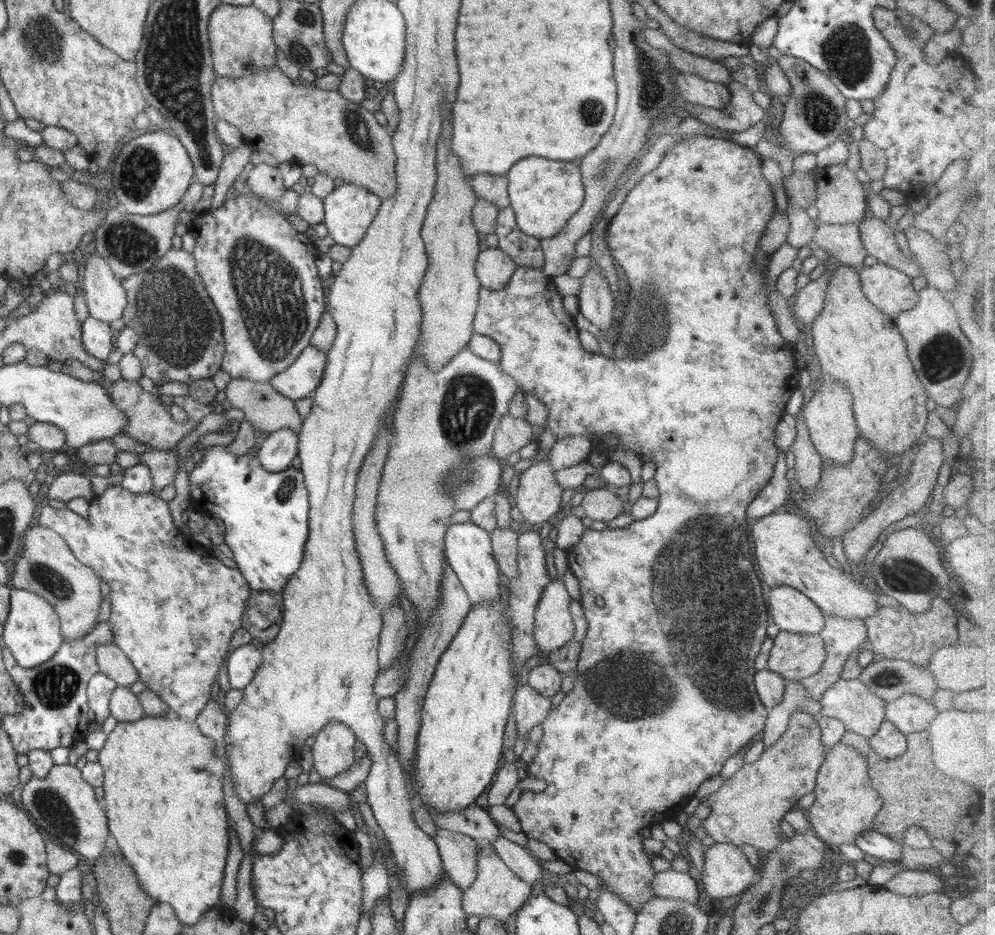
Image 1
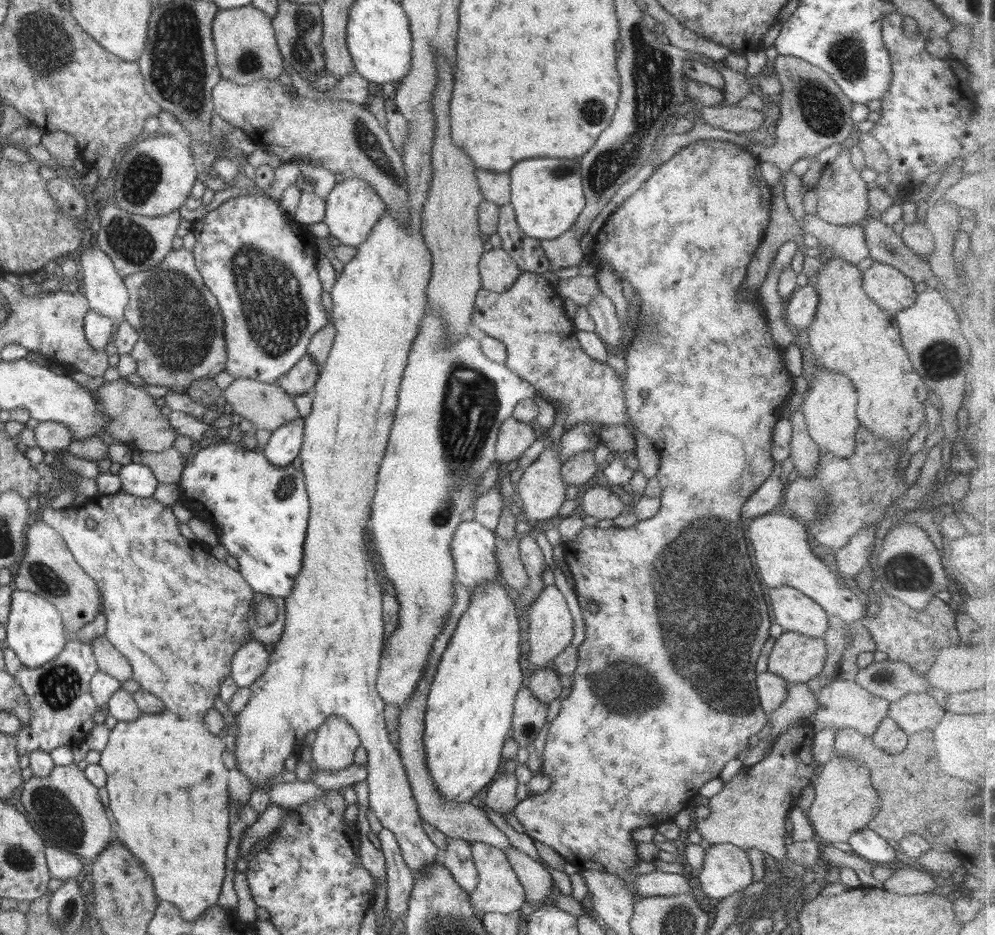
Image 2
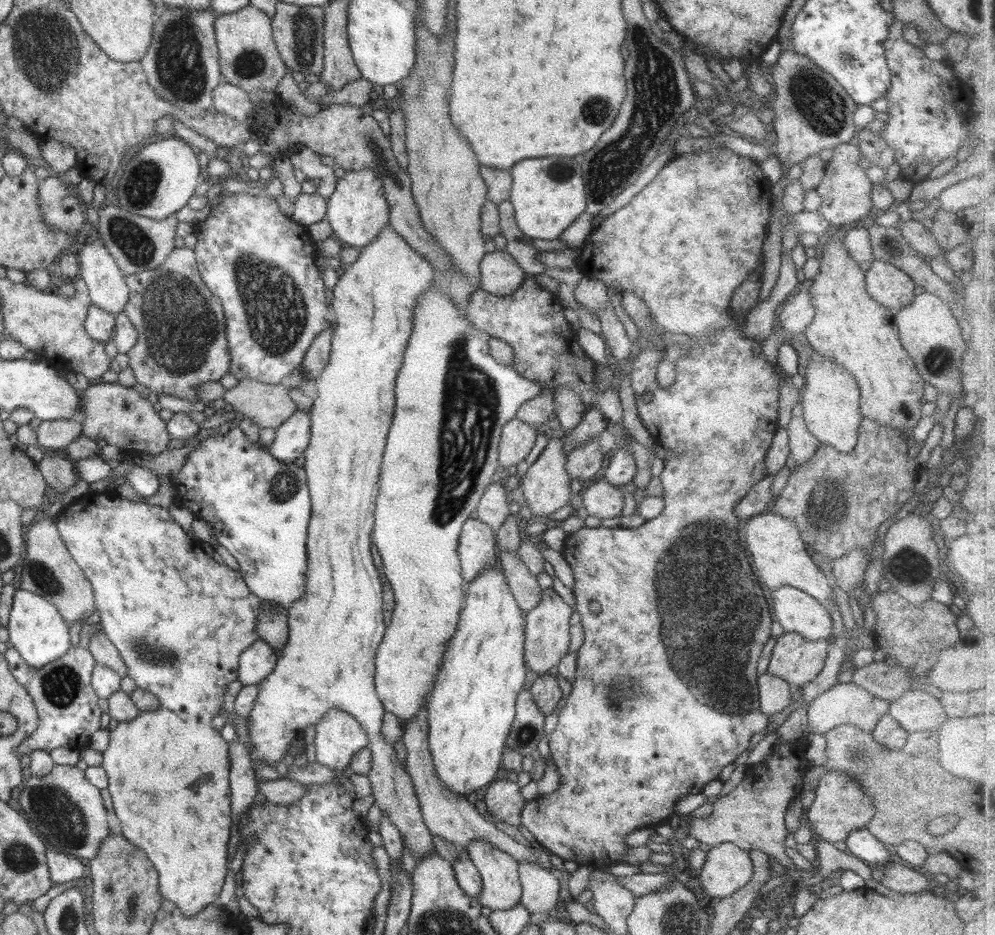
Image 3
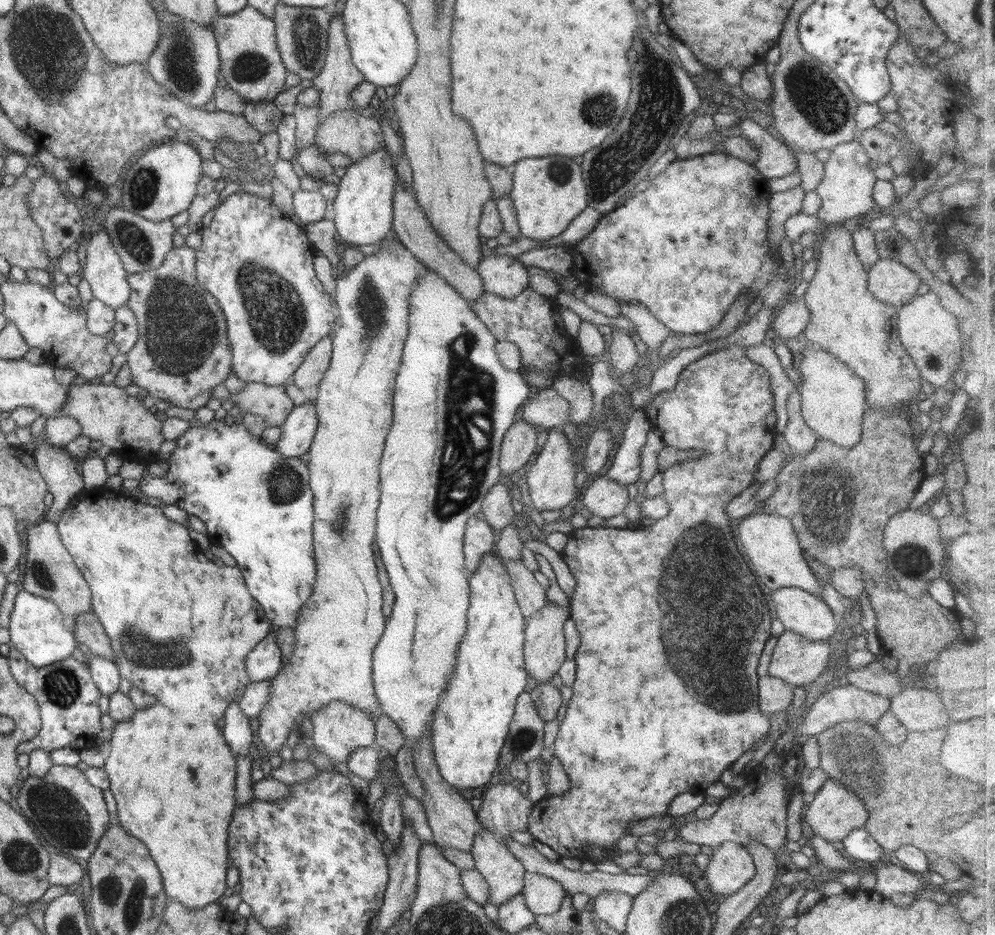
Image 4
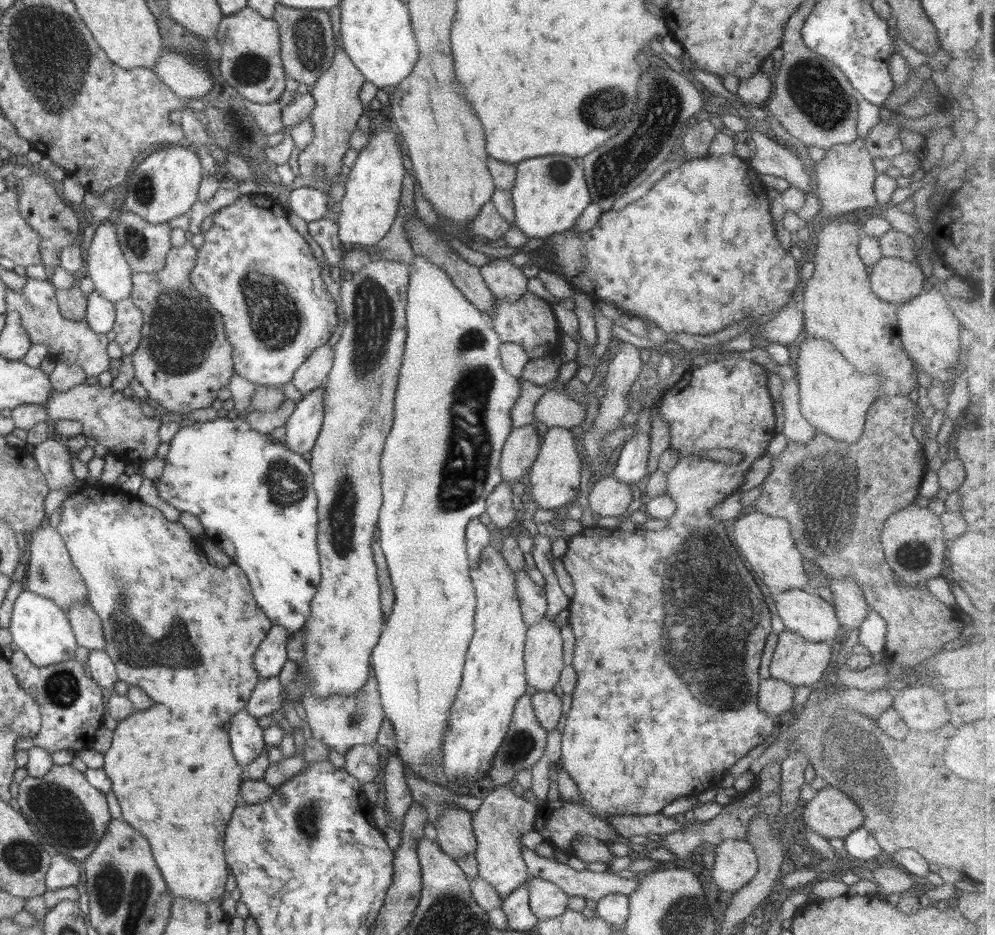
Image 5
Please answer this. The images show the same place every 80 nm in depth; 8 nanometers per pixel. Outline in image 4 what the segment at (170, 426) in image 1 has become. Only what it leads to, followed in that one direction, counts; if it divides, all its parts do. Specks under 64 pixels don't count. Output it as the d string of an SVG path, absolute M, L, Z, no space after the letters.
M84 382L80 385L69 385L67 399L60 410L60 414L76 419L81 424L81 434L92 441L100 441L103 445L113 449L115 453L127 453L141 456L157 455L162 443L161 428L163 422L150 409L140 396L131 396L125 388L115 383L110 385L91 384Z

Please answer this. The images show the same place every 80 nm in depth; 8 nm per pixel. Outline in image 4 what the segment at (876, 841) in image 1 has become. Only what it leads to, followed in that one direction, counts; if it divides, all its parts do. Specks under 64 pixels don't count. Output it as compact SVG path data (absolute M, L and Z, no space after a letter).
M864 828L852 829L850 834L841 840L845 846L843 850L850 857L864 862L876 862L886 860L888 853L872 838L872 835Z

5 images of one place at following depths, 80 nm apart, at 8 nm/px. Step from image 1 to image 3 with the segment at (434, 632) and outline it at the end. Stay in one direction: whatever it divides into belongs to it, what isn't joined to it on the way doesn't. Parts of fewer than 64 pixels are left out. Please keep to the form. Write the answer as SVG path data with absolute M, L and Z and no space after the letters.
M424 704L418 713L416 713L416 717L412 717L410 721L404 723L403 731L404 736L401 740L405 744L406 768L419 800L423 821L431 834L452 842L457 848L467 848L473 840L485 840L492 843L496 848L506 851L517 862L538 863L538 851L516 842L508 834L496 827L494 823L485 820L478 813L474 804L466 799L466 796L458 795L448 790L445 784L439 779L433 765L433 758L429 747L429 724Z

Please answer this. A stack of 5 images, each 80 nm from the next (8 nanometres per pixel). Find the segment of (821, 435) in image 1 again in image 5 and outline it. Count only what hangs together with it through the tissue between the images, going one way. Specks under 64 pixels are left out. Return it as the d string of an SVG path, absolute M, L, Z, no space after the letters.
M803 335L800 351L796 360L796 381L799 384L799 405L802 416L824 435L834 440L856 442L864 430L864 420L870 405L877 399L880 375L858 372L845 358L826 340L816 340Z

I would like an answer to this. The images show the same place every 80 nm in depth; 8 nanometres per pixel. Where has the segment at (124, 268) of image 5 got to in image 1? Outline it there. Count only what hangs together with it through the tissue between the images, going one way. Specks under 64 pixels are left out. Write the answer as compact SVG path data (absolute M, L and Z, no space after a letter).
M98 254L88 255L84 265L84 281L82 290L84 290L84 299L87 302L90 314L102 322L110 324L114 320L122 319L125 308L128 306L128 299L121 280L117 279L110 268L110 265Z

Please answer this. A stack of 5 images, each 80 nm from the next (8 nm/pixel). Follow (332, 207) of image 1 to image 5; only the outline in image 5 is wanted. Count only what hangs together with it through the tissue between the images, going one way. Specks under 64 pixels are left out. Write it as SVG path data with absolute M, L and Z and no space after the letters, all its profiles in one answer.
M384 124L371 136L368 146L359 152L348 174L344 198L339 202L336 224L339 226L338 235L342 243L361 245L361 249L374 246L388 234L394 224L405 175L400 142L396 136L394 129Z

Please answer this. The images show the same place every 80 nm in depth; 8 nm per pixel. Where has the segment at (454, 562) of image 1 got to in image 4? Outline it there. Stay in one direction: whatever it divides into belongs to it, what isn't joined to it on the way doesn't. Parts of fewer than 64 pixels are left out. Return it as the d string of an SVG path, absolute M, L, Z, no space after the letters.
M474 515L469 518L463 536L463 553L465 567L472 573L476 572L483 556L492 553L494 548L493 528L486 522L478 520Z

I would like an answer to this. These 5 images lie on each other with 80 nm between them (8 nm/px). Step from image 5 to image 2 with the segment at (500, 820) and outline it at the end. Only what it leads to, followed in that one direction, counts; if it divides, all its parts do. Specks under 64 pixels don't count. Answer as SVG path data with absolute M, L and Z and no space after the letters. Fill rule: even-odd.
M502 769L501 776L487 787L485 804L492 810L508 817L509 820L513 820L514 809L519 803L519 800L516 798L518 785L516 775ZM483 842L471 843L471 855L479 876L476 888L469 893L473 909L482 912L508 914L522 910L525 890L504 851Z

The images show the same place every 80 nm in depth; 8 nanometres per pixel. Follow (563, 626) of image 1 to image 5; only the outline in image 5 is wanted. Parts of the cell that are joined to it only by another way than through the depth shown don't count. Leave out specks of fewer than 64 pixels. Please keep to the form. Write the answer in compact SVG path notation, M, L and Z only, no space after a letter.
M543 616L528 626L523 659L527 683L537 691L548 692L559 683L562 661L562 637L555 617Z

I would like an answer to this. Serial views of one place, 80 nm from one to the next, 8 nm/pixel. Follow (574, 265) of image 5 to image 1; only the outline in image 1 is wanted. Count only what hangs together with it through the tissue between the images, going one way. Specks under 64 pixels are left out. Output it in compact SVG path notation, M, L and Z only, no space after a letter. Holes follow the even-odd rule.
M694 136L690 139L686 139L686 141L682 141L682 143L677 143L670 149L668 152L668 158L662 158L662 164L652 172L652 174L646 174L632 190L630 190L624 200L624 202L620 205L620 209L618 212L608 221L607 230L606 230L606 244L608 246L608 250L610 252L610 256L612 256L615 262L618 262L618 266L624 270L624 274L628 277L628 300L624 300L624 320L622 321L622 325L620 325L620 336L614 347L614 357L610 359L603 355L602 353L596 354L595 352L588 352L579 341L579 330L576 327L575 319L568 315L566 311L564 311L564 307L562 305L563 296L556 290L556 287L553 284L553 279L546 275L542 269L530 268L526 266L517 266L516 270L512 273L508 284L502 290L488 290L486 288L481 288L479 290L479 299L477 302L477 311L475 314L475 319L473 320L473 329L476 332L489 336L492 340L495 340L500 345L500 352L501 352L501 359L499 360L498 364L500 368L507 374L510 375L518 384L519 387L523 388L523 392L525 395L536 396L536 398L546 406L546 410L548 410L548 421L546 423L545 429L550 429L554 433L556 437L556 441L562 440L562 438L566 438L566 436L584 436L586 440L590 441L590 453L595 452L596 454L604 454L610 458L610 454L614 450L619 450L618 447L608 447L606 445L606 438L616 438L616 440L620 441L620 449L633 452L636 457L641 460L644 458L652 459L654 462L654 466L656 466L656 473L654 473L653 480L656 482L656 486L659 489L659 496L657 498L658 507L656 508L656 512L652 514L652 516L643 519L643 520L635 520L634 522L626 527L617 528L617 529L610 529L606 528L604 530L592 530L590 527L585 527L580 540L574 545L571 546L566 550L567 554L567 563L570 570L576 578L578 578L578 583L580 584L580 598L579 602L583 607L584 614L588 623L587 628L587 635L581 641L581 651L579 654L579 659L577 662L577 667L575 668L575 674L577 677L575 678L574 687L571 691L565 694L565 697L560 701L558 706L552 706L549 710L549 713L544 719L544 723L542 723L542 729L544 734L542 735L542 739L537 744L538 746L538 753L532 759L532 762L528 764L528 777L530 778L539 778L546 781L546 788L539 793L532 792L530 790L522 791L520 798L516 804L510 808L511 814L515 817L515 820L518 820L521 824L521 831L527 836L527 838L534 838L534 840L539 840L540 842L544 842L547 844L566 864L569 864L574 869L580 869L586 872L589 872L591 875L597 876L601 878L601 881L610 889L615 892L616 895L620 896L621 899L625 900L625 903L632 909L634 912L639 911L639 908L643 907L643 904L650 900L655 894L652 892L651 884L654 880L655 874L657 873L656 870L653 869L651 865L652 855L648 855L647 852L644 852L644 845L643 840L639 835L640 830L642 828L646 828L652 826L654 823L662 823L664 820L673 819L675 815L680 813L683 810L684 806L687 806L689 803L695 802L694 794L700 788L700 784L704 782L704 780L708 780L708 778L712 778L715 774L719 774L724 766L724 763L731 757L738 754L738 750L742 750L744 746L746 746L750 741L753 740L755 734L758 734L760 730L764 730L765 721L767 718L768 709L761 703L759 696L757 695L757 691L755 690L755 684L753 680L755 679L755 672L757 671L754 666L754 658L758 656L760 652L762 643L764 639L767 637L766 628L770 624L770 614L768 610L766 610L766 602L764 602L764 598L762 598L762 590L760 590L760 582L762 588L769 588L769 586L762 580L762 574L760 574L760 569L758 568L758 562L756 562L756 555L754 554L754 542L750 540L752 538L749 536L748 538L738 538L738 536L746 536L746 532L752 531L752 526L758 522L759 519L757 518L749 518L746 515L746 510L748 510L748 505L752 503L752 500L756 499L756 495L772 480L772 476L774 475L774 468L775 464L777 463L779 449L775 446L775 428L782 415L785 413L786 402L790 400L790 396L792 393L799 388L798 380L799 380L799 370L796 366L796 357L795 357L795 350L796 348L794 345L788 345L782 335L778 332L777 324L775 318L772 316L770 307L768 306L768 295L767 295L767 280L766 275L762 270L758 270L756 268L756 264L754 264L754 258L752 258L752 252L756 252L756 246L758 246L758 240L760 240L760 236L762 236L762 232L766 230L766 222L770 220L772 213L774 212L775 208L775 200L773 195L773 190L771 186L768 184L768 181L764 178L761 173L761 161L762 157L756 153L753 149L748 147L743 147L738 145L738 143L734 143L729 141L728 139L722 137L704 137L704 136ZM670 156L674 156L674 158L670 158ZM676 234L676 236L674 236ZM716 240L718 240L718 244L716 244ZM694 428L694 430L692 430ZM704 444L708 444L708 446L704 446ZM704 448L708 448L706 452L708 452L708 456L704 456ZM738 504L738 506L736 506ZM732 512L732 514L730 514ZM728 516L734 516L734 522L730 522L730 518ZM726 518L728 518L728 522L726 522ZM747 520L747 522L746 522ZM720 526L720 528L718 528ZM714 528L718 528L718 532L724 528L724 536L722 534L714 534ZM698 538L704 538L702 542L698 542ZM696 540L696 542L694 542ZM688 552L696 552L696 554L688 554ZM702 554L706 554L706 556L702 556ZM755 571L755 572L754 572ZM676 592L678 592L678 598L676 598ZM728 596L742 596L742 598L728 598ZM670 642L670 644L668 644ZM670 646L672 646L672 652L670 652ZM724 652L724 654L722 654ZM674 662L674 664L672 664ZM666 668L666 670L664 670ZM678 672L678 674L676 674ZM680 674L686 674L686 676L690 676L692 680L690 680L690 686L688 686L688 680L686 680L686 676L680 676ZM698 686L698 688L696 688ZM702 690L702 692L700 692ZM710 702L712 704L710 704ZM634 764L634 766L632 766Z

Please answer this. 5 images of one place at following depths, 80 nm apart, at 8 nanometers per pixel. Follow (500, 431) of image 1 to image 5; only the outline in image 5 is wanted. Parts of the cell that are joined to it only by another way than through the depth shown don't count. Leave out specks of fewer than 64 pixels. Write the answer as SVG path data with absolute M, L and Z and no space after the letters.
M534 424L513 427L508 439L504 442L500 458L502 481L510 486L514 486L518 481L522 482L538 457L539 445L541 441Z

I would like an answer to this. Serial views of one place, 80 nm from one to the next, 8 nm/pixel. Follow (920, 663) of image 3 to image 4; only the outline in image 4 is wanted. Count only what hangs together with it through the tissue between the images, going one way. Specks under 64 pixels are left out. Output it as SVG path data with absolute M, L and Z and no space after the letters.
M867 407L865 412L866 414L864 414L864 430L862 431L862 438L860 438L860 442L858 442L854 448L846 450L846 448L838 447L832 441L820 439L816 442L816 446L814 446L814 450L812 450L810 454L800 456L800 454L793 453L790 457L786 458L784 468L780 470L780 474L778 474L775 478L776 483L778 483L778 488L776 488L775 492L770 496L770 498L768 498L768 500L762 503L762 505L764 505L762 510L764 510L764 513L770 515L779 515L788 518L788 520L790 520L793 524L795 533L798 537L799 545L803 548L803 550L808 552L808 554L811 554L813 558L816 558L816 560L820 560L820 562L827 564L832 570L840 568L841 566L844 567L854 565L862 570L862 581L864 582L863 591L868 592L869 603L876 613L878 619L879 639L881 640L885 656L894 656L894 658L900 662L898 670L902 670L902 672L898 672L898 675L904 676L912 664L930 662L930 660L938 658L940 650L944 650L950 642L954 641L954 638L964 638L964 640L966 640L966 638L960 632L959 620L954 616L954 614L952 614L953 610L943 608L943 606L938 604L938 602L936 602L936 600L934 600L934 598L932 598L928 593L922 594L922 596L917 599L916 597L908 596L900 590L893 592L888 587L888 580L886 578L886 576L888 576L886 572L886 550L884 550L883 547L883 530L892 516L896 516L896 514L900 514L901 511L908 509L908 506L912 503L916 489L918 489L918 486L924 480L924 457L916 449L916 443L914 443L912 438L914 429L910 426L910 422L905 419L904 415L898 413L897 415L881 416L881 412L872 407Z

